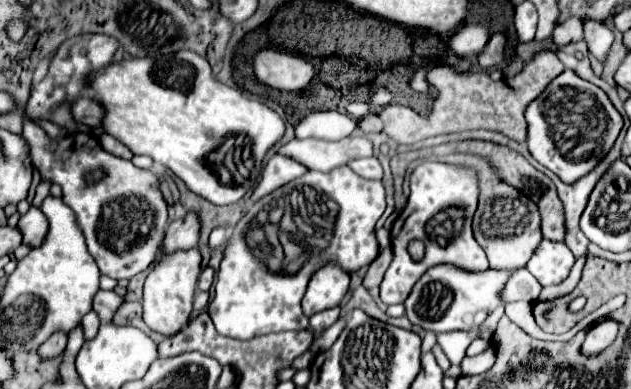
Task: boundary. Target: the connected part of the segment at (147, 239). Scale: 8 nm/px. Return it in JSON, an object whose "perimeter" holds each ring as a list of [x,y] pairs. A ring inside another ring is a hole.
{"perimeter":[[[25,120],[23,138],[41,180],[63,188],[65,204],[77,214],[87,250],[97,262],[99,272],[115,280],[129,280],[143,272],[155,260],[167,228],[167,202],[157,176],[151,170],[141,170],[133,166],[133,162],[105,152],[97,136],[89,132],[73,132],[65,138],[51,140],[41,126]],[[99,168],[105,168],[105,178],[93,186],[85,184],[83,174]]]}

